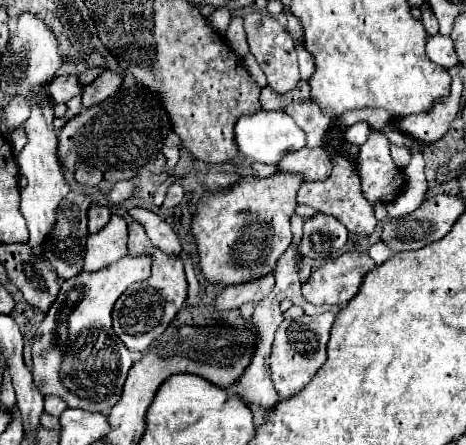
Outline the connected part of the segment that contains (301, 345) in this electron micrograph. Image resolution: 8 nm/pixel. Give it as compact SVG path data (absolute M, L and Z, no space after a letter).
M325 311L321 315L301 315L299 319L283 319L275 333L273 351L271 351L271 377L275 383L277 393L285 399L301 391L317 373L317 369L325 363L325 347L329 341L329 331L335 321L335 315L331 311Z

